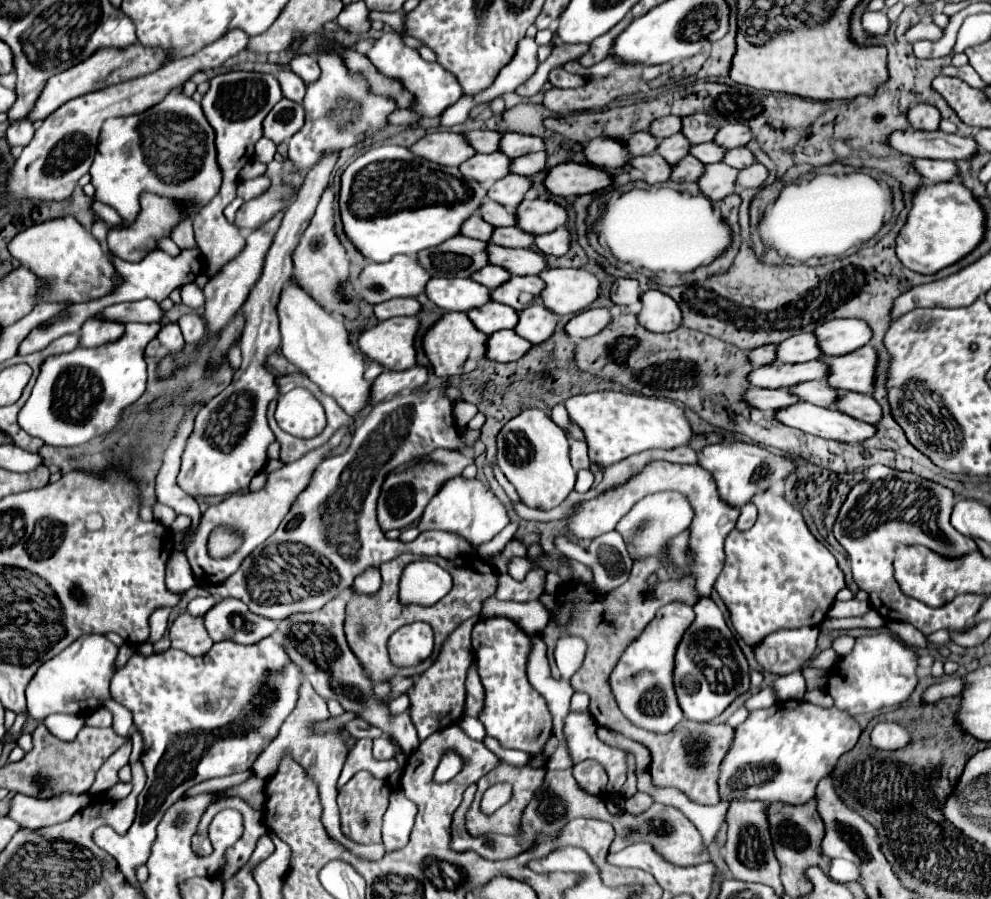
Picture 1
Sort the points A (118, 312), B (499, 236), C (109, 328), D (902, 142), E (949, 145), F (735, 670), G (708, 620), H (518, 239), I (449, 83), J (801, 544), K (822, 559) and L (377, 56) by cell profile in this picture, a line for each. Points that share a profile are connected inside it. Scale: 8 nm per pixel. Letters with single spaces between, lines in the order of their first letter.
A
B H
C
D E
F G
I L
J K

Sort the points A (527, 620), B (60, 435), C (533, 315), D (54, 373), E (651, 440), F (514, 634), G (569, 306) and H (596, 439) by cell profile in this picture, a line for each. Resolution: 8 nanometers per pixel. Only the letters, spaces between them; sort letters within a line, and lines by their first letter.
A
B D
C
E H
F
G

